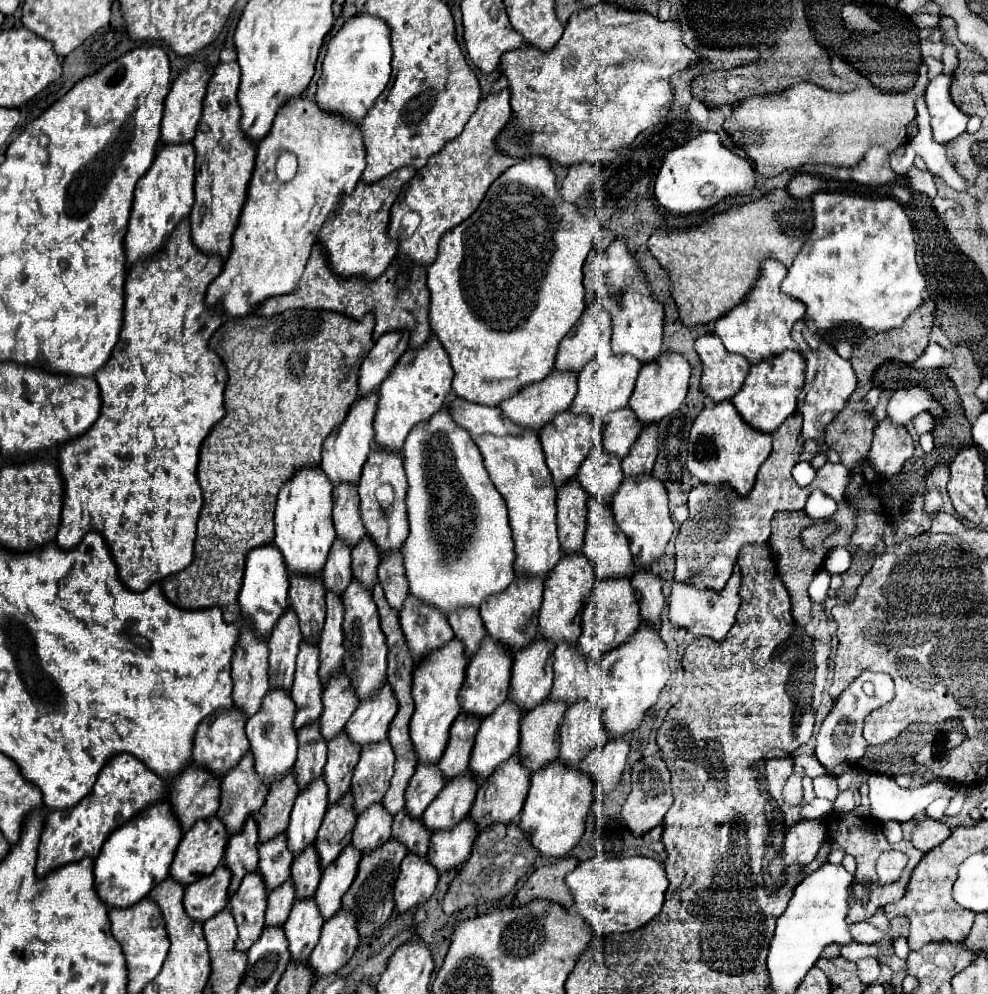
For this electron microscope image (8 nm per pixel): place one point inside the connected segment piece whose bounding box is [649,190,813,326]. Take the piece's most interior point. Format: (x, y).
(712, 267)

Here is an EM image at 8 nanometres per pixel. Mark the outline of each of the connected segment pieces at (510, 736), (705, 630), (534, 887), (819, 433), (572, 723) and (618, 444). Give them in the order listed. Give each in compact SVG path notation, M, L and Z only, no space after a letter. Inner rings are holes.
M509 698L507 702L503 702L503 706L499 706L493 714L483 720L469 762L469 772L479 782L493 774L495 768L509 756L513 756L519 748L521 718L523 712Z
M733 568L733 574L727 586L719 594L711 594L705 590L695 590L695 586L673 582L669 596L669 620L677 628L685 628L693 636L709 636L717 642L723 642L731 626L735 624L735 614L739 610L739 586L741 586L741 570Z
M561 858L559 862L537 868L517 892L517 902L527 904L533 898L547 898L569 908L573 904L571 892L565 884L565 874L577 866L577 858Z
M799 320L793 328L793 342L797 342L801 354L805 356L805 386L797 398L797 408L795 412L801 414L803 418L803 428L801 428L801 440L807 442L807 440L817 440L819 442L819 452L827 454L828 459L833 463L841 463L839 454L834 450L825 446L825 428L827 424L843 410L843 406L847 404L851 392L855 390L855 384L857 384L857 376L853 372L853 366L849 360L843 360L835 350L833 346L829 346L827 342L821 342L819 344L819 350L811 350L803 338L803 320Z
M587 698L575 702L563 720L561 726L561 752L559 760L571 766L581 762L583 754L591 752L599 744L603 744L603 734L607 734L603 726L603 716L597 706L591 706Z
M631 408L615 410L599 420L599 426L603 430L603 444L605 450L611 454L625 458L629 452L629 446L635 444L643 424L635 418Z

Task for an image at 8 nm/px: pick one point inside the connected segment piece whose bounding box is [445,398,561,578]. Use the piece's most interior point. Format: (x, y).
(512, 455)

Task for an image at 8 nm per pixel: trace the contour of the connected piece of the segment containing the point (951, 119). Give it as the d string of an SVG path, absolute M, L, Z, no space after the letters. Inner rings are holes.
M939 74L933 78L925 92L925 104L931 114L931 130L933 138L939 144L945 144L957 136L961 136L967 128L969 116L963 114L949 96L951 78L945 74Z

